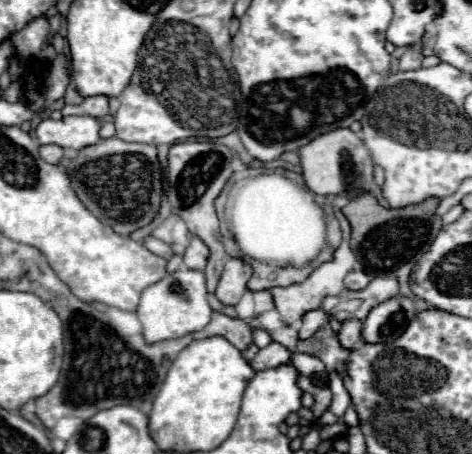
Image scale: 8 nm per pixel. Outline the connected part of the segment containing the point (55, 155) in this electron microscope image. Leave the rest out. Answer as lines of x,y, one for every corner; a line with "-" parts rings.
54,144
40,146
40,156
48,164
58,164
62,160
62,154
64,154
64,150
60,146
54,146

